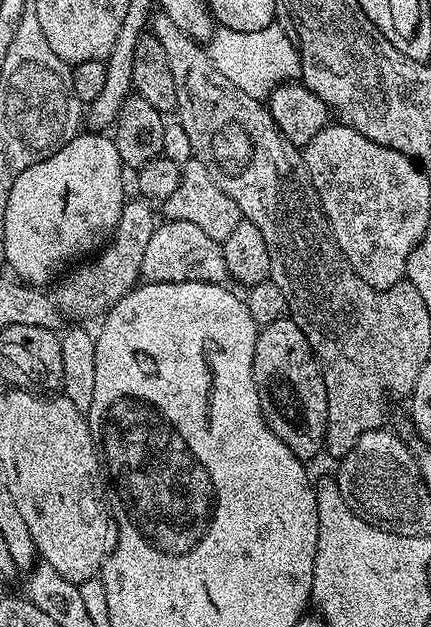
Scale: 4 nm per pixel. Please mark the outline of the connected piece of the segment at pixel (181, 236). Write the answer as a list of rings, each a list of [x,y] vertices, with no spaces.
[[[162,220],[147,243],[147,252],[143,254],[141,264],[141,277],[150,285],[183,281],[225,285],[230,280],[230,275],[221,246],[222,242],[211,239],[211,235],[207,235],[203,227],[195,227],[195,223]]]

